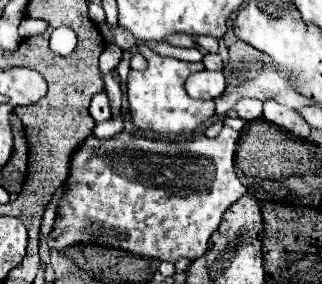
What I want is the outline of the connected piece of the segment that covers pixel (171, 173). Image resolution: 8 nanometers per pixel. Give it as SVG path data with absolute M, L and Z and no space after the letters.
M223 126L221 134L213 140L199 136L197 140L183 144L167 144L163 140L153 142L125 132L117 134L113 140L95 140L89 136L73 154L67 192L59 202L55 228L47 236L49 248L63 250L77 242L93 242L167 262L177 262L181 256L189 260L199 258L207 250L211 234L219 228L225 210L247 194L247 188L235 172L237 142L239 132L229 126Z

